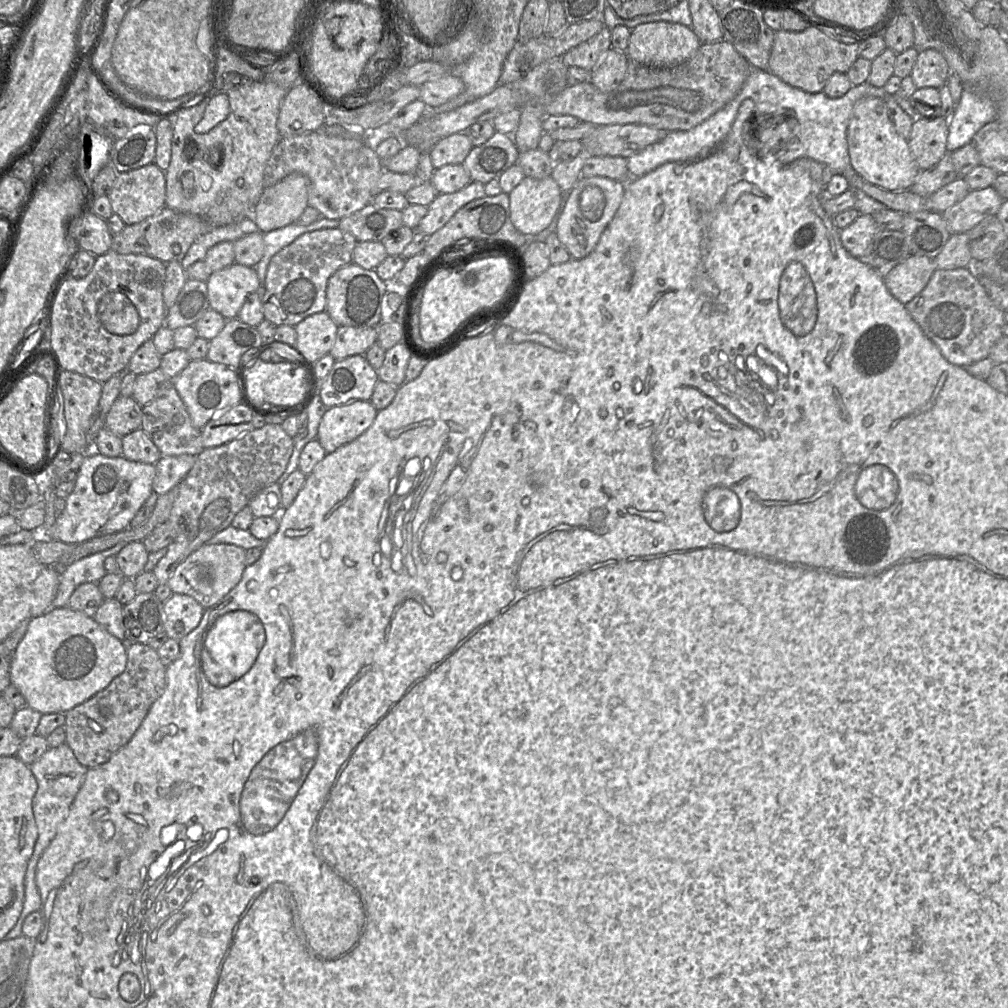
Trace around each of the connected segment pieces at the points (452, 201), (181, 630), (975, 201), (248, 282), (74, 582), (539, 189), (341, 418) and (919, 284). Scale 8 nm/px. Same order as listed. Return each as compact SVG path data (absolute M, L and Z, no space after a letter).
M471 181L457 192L438 194L428 206L428 213L414 231L432 235L442 228L460 208L475 199L486 196L484 185L478 181Z
M175 594L163 603L164 631L171 639L180 641L200 623L205 608L193 597Z
M993 186L970 190L963 200L941 215L951 235L967 233L985 218L996 215L1003 201Z
M237 263L212 272L206 284L210 308L226 320L237 318L248 295L260 286L255 268Z
M120 542L107 550L86 556L59 571L59 586L52 607L67 606L68 600L79 585L86 582L98 583L107 573L104 568L105 559L116 556L127 544Z
M525 176L508 196L511 222L526 236L546 229L563 201L563 192L552 176L543 179Z
M350 401L327 408L318 426L317 440L326 453L331 453L366 431L377 411L370 401Z
M911 255L884 277L884 283L889 292L905 305L925 288L936 269L933 259Z

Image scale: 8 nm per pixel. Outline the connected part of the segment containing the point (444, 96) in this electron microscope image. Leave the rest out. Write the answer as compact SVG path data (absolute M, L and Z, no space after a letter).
M446 74L436 80L428 81L419 87L420 100L428 108L435 108L462 93L464 82L454 74Z

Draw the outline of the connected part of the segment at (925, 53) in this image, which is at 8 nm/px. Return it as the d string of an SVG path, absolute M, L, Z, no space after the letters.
M935 49L919 51L910 74L917 89L937 88L947 84L949 65L944 56Z

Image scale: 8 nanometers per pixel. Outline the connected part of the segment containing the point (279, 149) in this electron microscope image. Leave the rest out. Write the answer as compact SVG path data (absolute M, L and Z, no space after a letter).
M321 130L294 137L280 137L264 170L264 189L292 173L301 173L309 179L308 206L317 209L323 217L340 220L363 209L372 202L372 188L383 170L383 161L374 150L374 138L339 138L328 136Z

